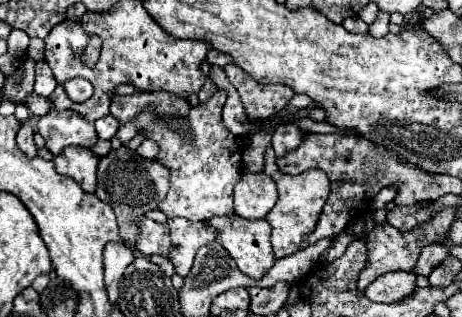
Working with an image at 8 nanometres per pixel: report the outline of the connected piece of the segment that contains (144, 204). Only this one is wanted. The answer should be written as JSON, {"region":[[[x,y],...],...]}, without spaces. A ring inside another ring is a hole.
{"region":[[[120,146],[118,150],[112,150],[100,158],[96,196],[102,202],[110,204],[110,208],[118,216],[118,228],[122,232],[122,238],[128,244],[134,244],[134,236],[138,234],[136,218],[142,218],[148,210],[156,210],[158,202],[164,200],[168,186],[170,186],[168,168],[164,168],[162,164],[154,164],[154,160],[136,156],[134,150]]]}

